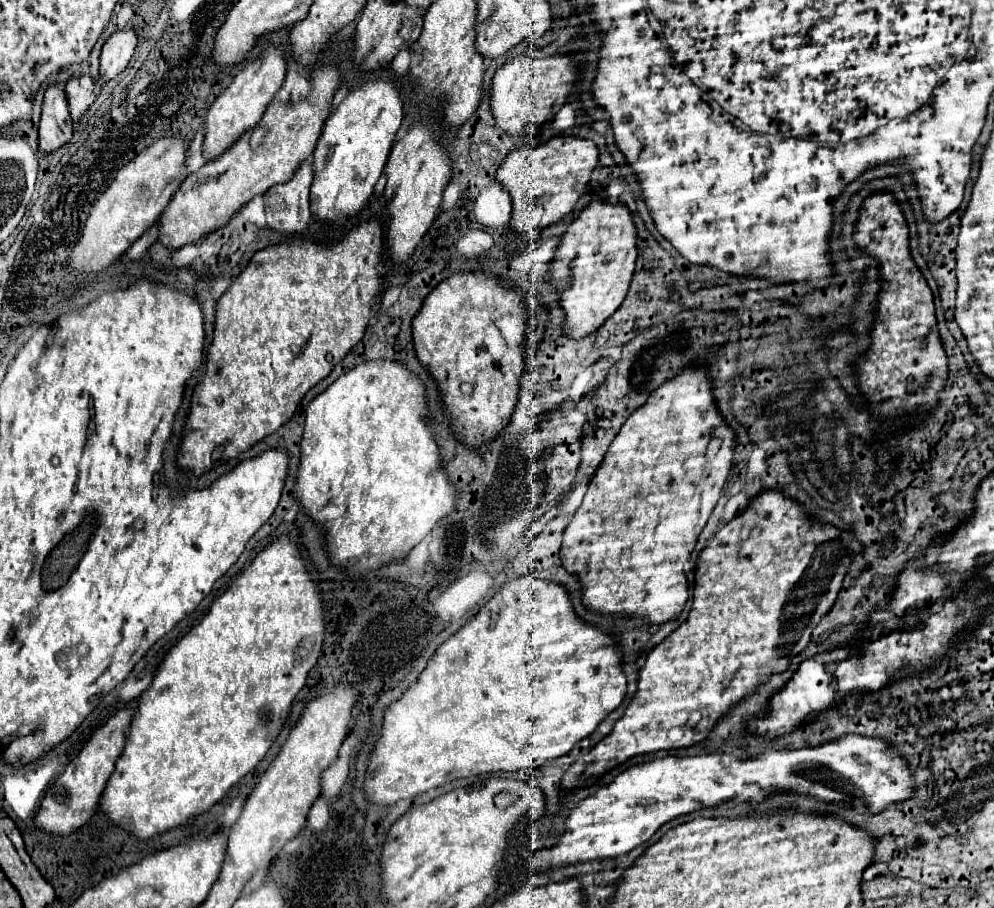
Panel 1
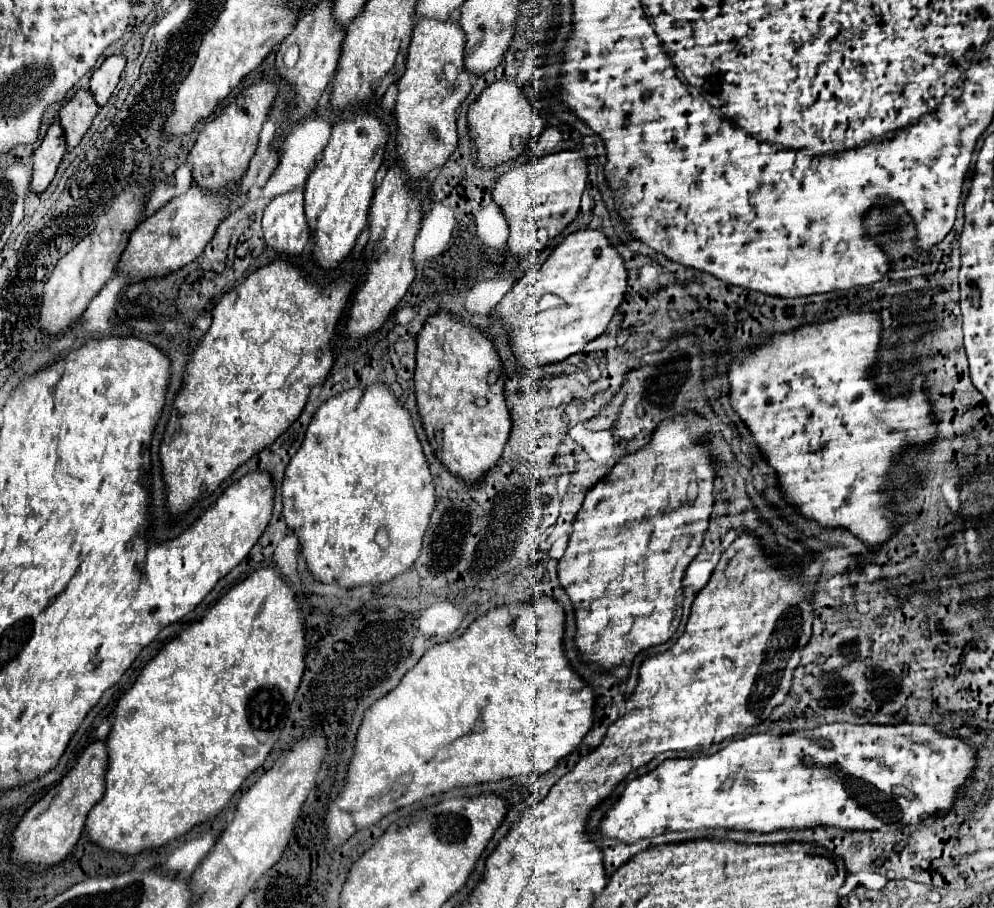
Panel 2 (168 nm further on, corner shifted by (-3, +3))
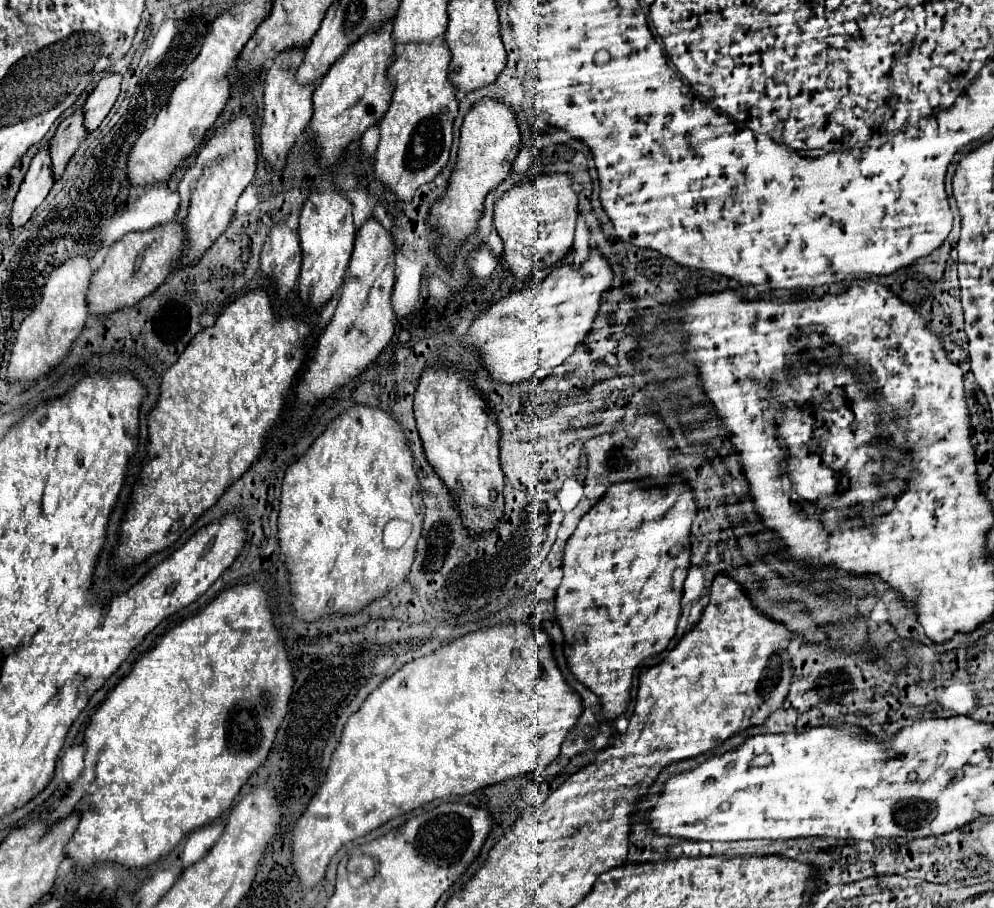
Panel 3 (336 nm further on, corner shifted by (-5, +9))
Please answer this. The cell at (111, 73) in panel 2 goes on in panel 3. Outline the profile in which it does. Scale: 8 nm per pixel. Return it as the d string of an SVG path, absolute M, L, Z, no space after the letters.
M118 74L104 76L100 80L96 90L88 96L88 100L84 104L84 128L88 132L96 130L102 124L102 120L112 110L116 98L118 98L118 92L120 92L120 76Z

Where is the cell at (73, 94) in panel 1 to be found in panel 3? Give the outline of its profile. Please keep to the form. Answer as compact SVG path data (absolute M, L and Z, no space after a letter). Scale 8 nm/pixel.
M82 110L74 112L68 116L56 130L54 138L48 144L50 158L52 158L52 174L54 180L60 180L64 174L64 168L72 154L78 150L80 142L86 138L86 128L84 128L84 114Z

